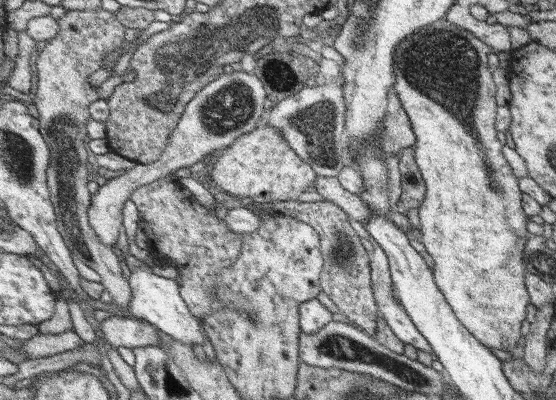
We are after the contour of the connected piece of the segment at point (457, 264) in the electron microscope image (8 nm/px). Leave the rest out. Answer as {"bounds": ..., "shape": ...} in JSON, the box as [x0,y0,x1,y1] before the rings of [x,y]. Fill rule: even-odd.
{"bounds":[394,18,532,352],"shape":[[[443,18],[429,24],[427,27],[420,28],[407,36],[394,53],[394,69],[396,82],[394,84],[394,94],[398,97],[402,108],[410,121],[416,147],[414,148],[414,162],[424,181],[424,200],[418,209],[418,218],[420,223],[420,232],[422,237],[420,241],[424,245],[425,251],[433,260],[432,272],[435,273],[435,281],[440,292],[443,293],[446,302],[450,305],[452,312],[459,319],[472,336],[477,337],[480,344],[487,348],[496,348],[510,352],[522,336],[524,336],[524,324],[528,324],[528,312],[532,312],[532,300],[526,288],[524,288],[524,245],[529,239],[529,233],[526,232],[526,216],[522,207],[522,194],[518,189],[517,178],[513,175],[510,165],[504,160],[503,154],[500,154],[500,142],[496,140],[496,130],[494,130],[494,110],[496,110],[496,100],[494,100],[494,84],[486,66],[486,56],[490,48],[483,44],[478,38],[472,36],[467,30],[462,30]]]}

